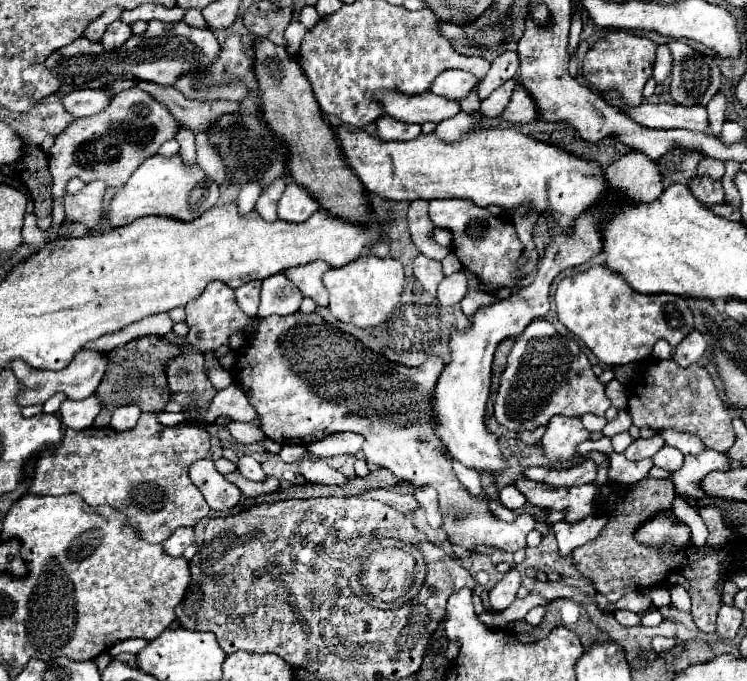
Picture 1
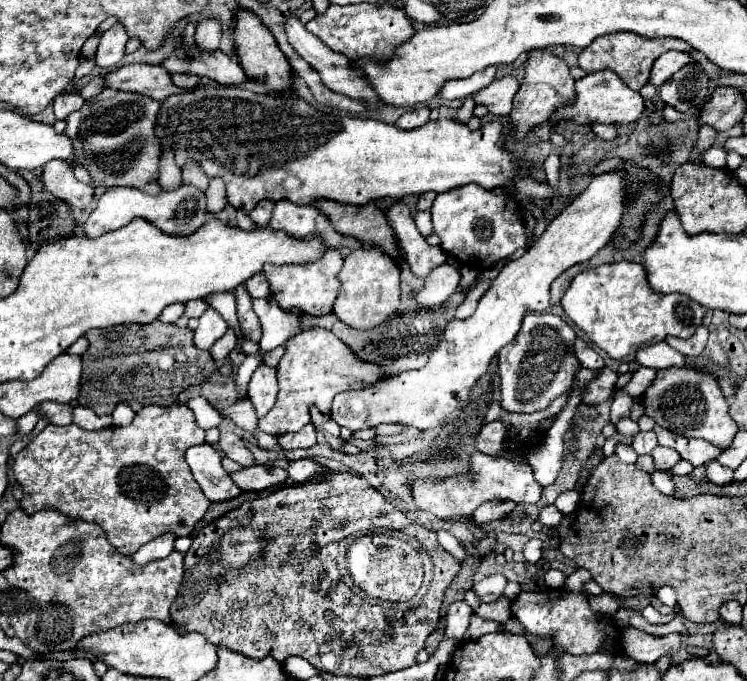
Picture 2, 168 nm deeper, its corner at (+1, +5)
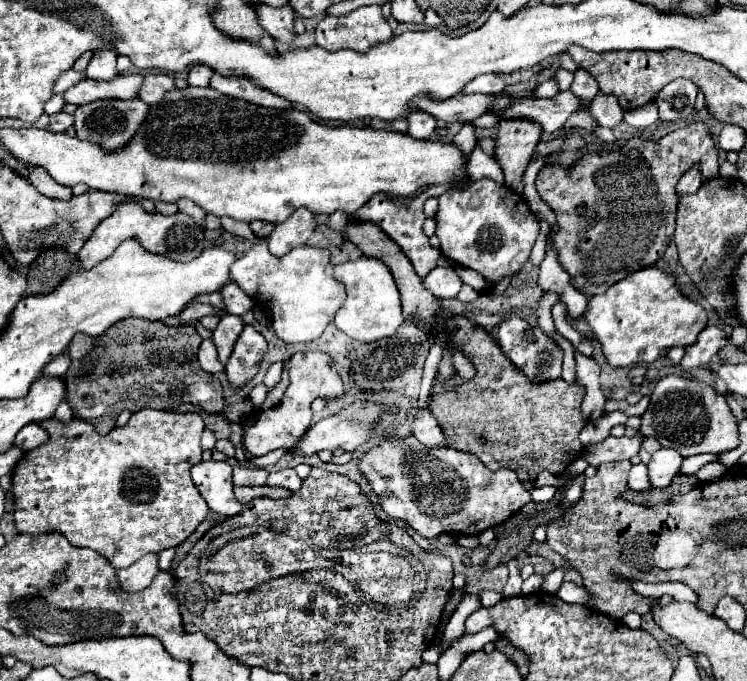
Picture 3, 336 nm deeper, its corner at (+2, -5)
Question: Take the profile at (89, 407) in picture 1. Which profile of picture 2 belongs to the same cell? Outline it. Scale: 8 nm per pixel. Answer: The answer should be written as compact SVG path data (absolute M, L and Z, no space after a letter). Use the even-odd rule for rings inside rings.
M43 402L37 408L39 416L45 418L47 424L55 426L67 426L73 422L73 406L71 404L55 404L55 402Z

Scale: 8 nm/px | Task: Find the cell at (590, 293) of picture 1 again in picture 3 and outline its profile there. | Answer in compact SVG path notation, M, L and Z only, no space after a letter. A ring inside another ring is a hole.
M654 266L640 268L612 284L604 294L588 298L588 310L582 318L592 328L610 366L654 362L672 346L692 346L708 322L702 304L686 298L676 280Z

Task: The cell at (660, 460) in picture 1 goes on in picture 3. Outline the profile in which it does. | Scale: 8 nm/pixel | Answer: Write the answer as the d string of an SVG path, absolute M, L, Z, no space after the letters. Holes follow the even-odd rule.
M660 448L654 452L652 460L648 462L648 476L654 488L670 486L672 478L678 474L682 464L682 456L670 448Z

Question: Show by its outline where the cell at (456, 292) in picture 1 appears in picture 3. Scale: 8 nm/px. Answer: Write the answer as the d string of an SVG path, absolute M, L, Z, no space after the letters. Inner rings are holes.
M440 266L440 268L434 268L424 278L424 288L430 290L440 300L454 298L460 292L460 288L462 288L462 280L454 272L454 268L442 268Z

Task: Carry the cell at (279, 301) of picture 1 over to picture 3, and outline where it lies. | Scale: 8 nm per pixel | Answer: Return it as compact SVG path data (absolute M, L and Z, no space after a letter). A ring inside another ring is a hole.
M234 282L226 284L222 288L222 296L224 296L224 304L226 304L228 314L244 316L248 310L254 308L254 300L248 298L248 294L240 286L236 286Z

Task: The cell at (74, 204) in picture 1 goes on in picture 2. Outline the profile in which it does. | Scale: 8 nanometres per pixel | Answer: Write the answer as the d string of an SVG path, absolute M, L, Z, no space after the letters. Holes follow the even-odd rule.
M51 160L45 164L41 170L41 180L55 198L65 200L73 210L85 210L95 198L95 188L79 182L65 162Z

